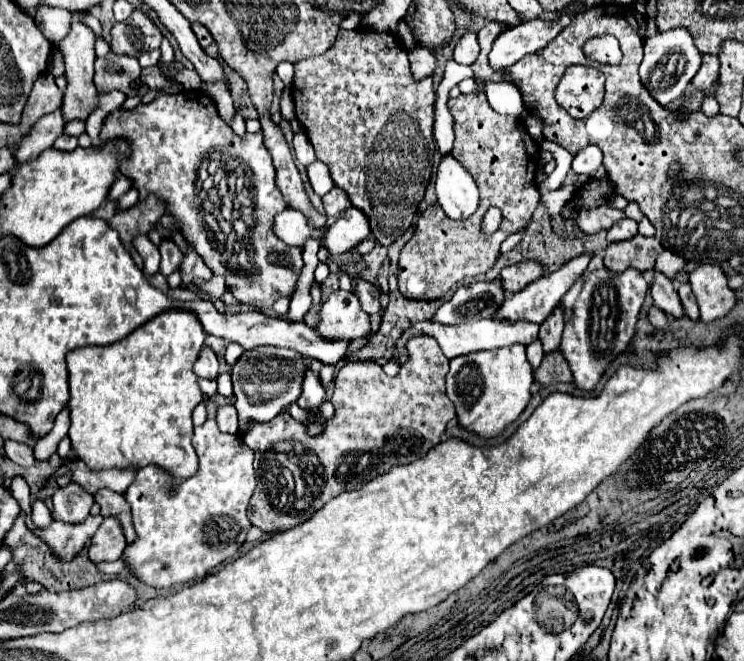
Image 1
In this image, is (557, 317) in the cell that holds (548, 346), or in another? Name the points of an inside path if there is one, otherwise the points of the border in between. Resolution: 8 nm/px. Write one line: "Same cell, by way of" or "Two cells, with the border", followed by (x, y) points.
Same cell, by way of (557, 328)

